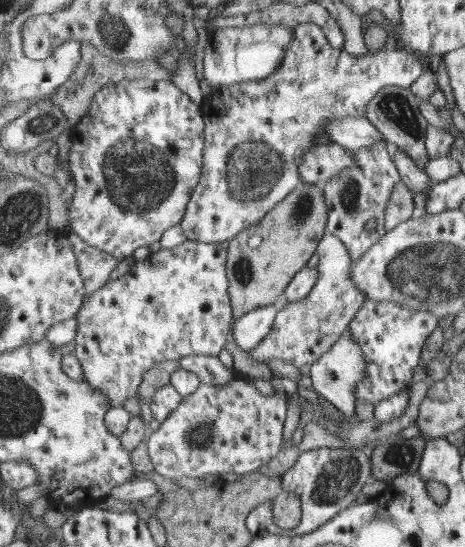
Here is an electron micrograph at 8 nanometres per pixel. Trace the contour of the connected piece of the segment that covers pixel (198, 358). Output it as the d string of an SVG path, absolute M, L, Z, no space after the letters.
M206 354L188 355L180 360L181 368L195 372L202 382L210 384L212 389L222 387L222 384L230 384L236 380L236 372L229 370L220 362L217 356L206 356Z

